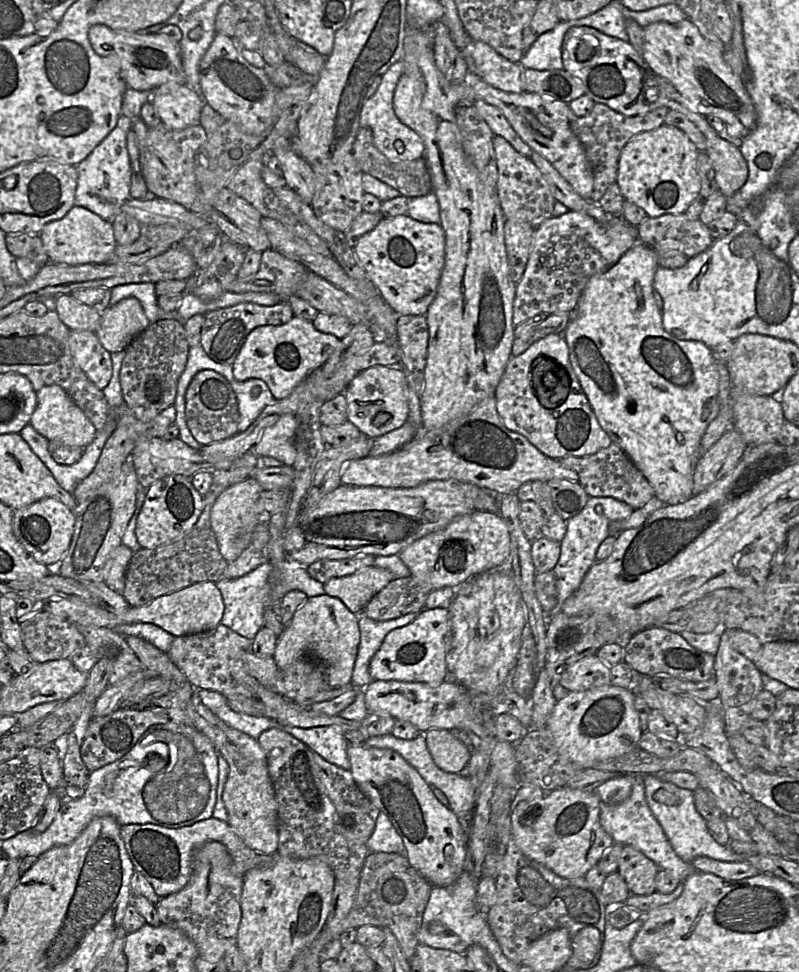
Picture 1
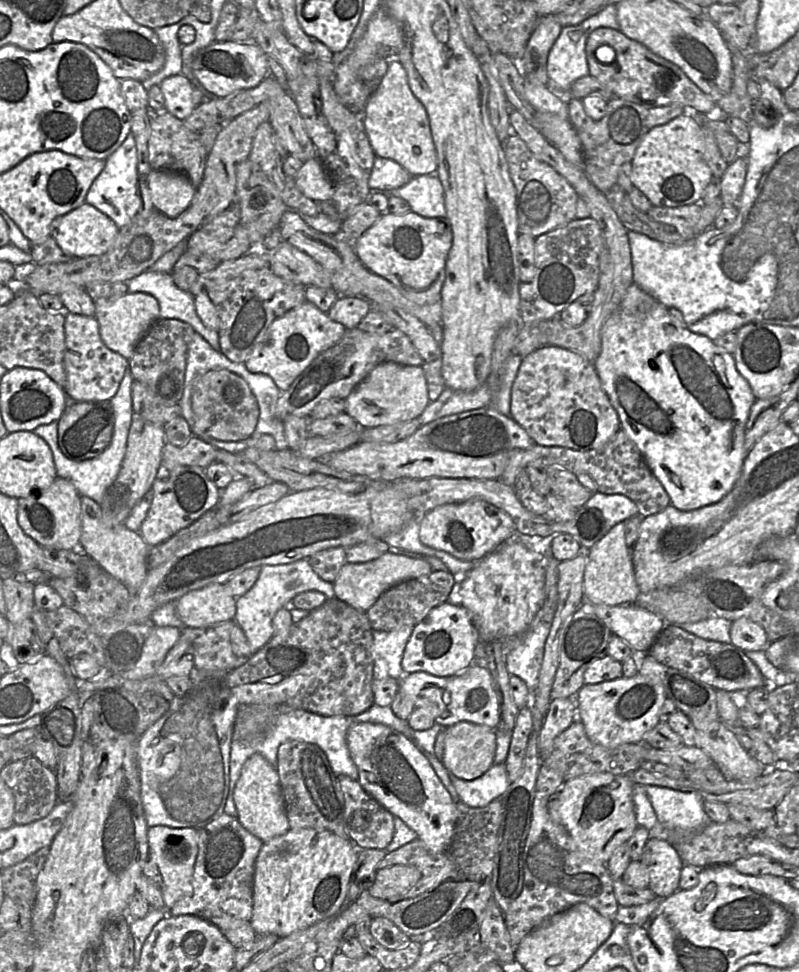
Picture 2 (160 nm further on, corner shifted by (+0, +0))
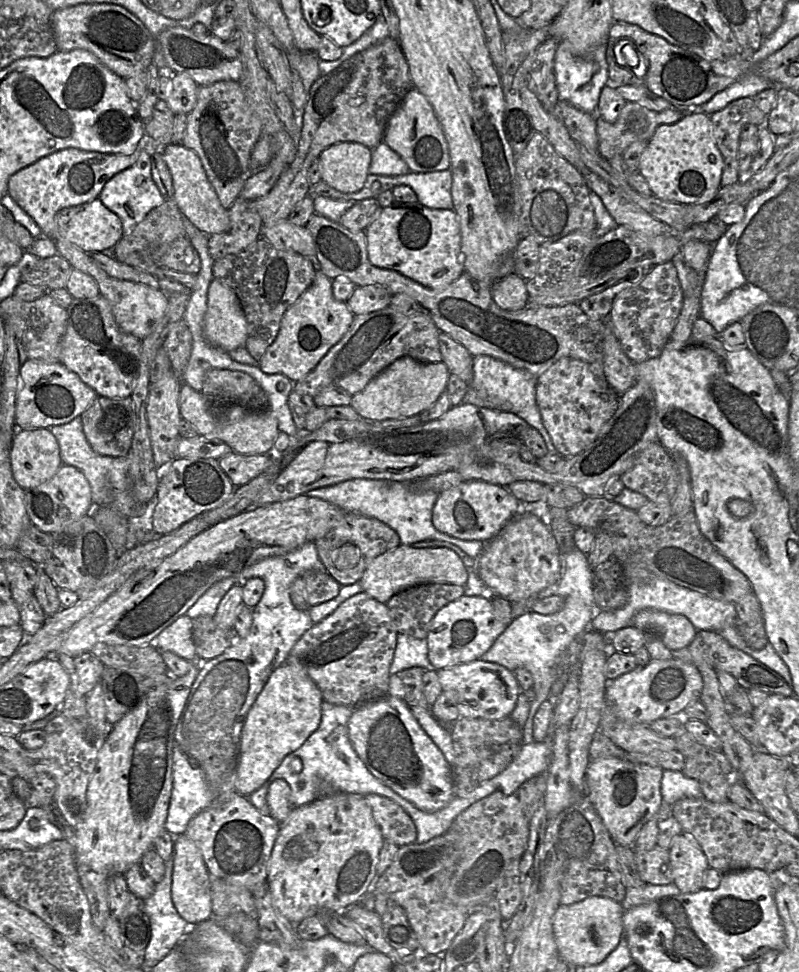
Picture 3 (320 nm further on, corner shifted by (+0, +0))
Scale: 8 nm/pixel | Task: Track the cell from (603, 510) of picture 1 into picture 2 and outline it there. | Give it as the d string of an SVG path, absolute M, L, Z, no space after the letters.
M595 492L583 507L597 508L602 512L607 529L611 529L619 522L624 522L639 510L635 502L621 494L605 494Z

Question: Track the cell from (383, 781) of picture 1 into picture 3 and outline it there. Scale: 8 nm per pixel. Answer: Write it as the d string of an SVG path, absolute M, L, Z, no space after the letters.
M386 695L353 708L348 721L348 736L368 770L420 810L435 812L454 797L451 765L403 700Z

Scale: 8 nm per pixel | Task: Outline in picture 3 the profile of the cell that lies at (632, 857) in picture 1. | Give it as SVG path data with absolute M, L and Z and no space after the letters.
M687 834L675 836L667 848L672 869L672 883L680 893L703 889L703 873L709 868L707 858L696 842Z

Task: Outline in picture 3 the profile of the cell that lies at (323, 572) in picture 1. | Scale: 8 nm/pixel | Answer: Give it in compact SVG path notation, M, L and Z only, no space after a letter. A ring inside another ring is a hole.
M346 513L342 524L332 528L323 537L314 541L317 554L326 571L341 585L352 585L360 581L367 565L376 557L399 547L401 540L397 532L384 522L358 513ZM344 545L354 545L361 552L359 563L351 569L338 569L331 559L331 553Z

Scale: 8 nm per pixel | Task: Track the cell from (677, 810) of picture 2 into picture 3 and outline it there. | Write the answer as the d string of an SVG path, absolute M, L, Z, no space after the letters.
M667 770L663 772L660 784L663 804L672 806L684 798L698 798L702 796L700 783L686 777L682 771Z

